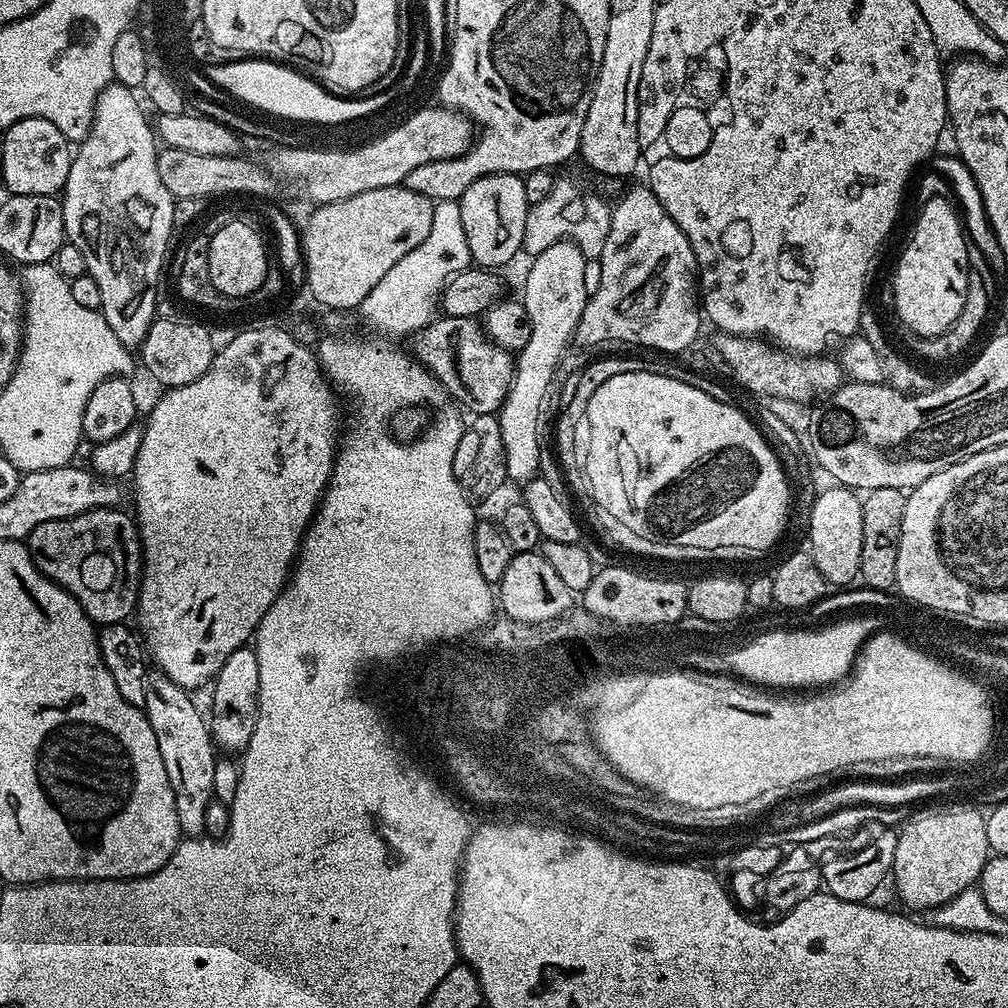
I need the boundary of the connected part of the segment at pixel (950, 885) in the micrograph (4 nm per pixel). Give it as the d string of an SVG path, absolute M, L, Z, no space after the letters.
M948 808L945 812L924 812L921 816L913 815L906 824L903 825L902 831L898 835L898 850L894 850L894 862L890 873L891 883L896 883L896 892L900 895L900 900L908 908L929 908L935 910L940 908L946 902L953 900L960 892L966 891L967 888L973 887L979 881L982 870L990 858L988 843L986 842L986 816L982 811L976 808Z

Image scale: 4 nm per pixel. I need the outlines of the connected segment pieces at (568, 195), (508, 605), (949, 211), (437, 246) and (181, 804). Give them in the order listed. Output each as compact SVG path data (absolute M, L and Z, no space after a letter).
M560 178L547 198L542 198L542 202L529 207L522 249L525 257L542 254L546 246L554 246L554 242L559 240L572 240L580 247L584 256L599 258L606 246L606 234L610 234L612 208L605 197L591 187L588 188L583 188L576 180Z
M539 551L515 553L498 585L498 604L504 607L503 615L509 620L527 624L545 624L556 620L573 607L572 600L573 592L568 589L566 582L562 582L562 578L558 578L558 573Z
M932 196L921 206L920 213L916 216L916 225L912 228L912 237L900 252L896 277L892 280L892 292L896 295L896 312L900 315L901 322L916 336L940 336L948 331L958 314L962 314L962 306L966 302L970 249L968 238L964 234L961 213L954 207L953 201L948 200Z
M437 200L434 204L434 222L426 239L414 246L406 258L398 262L366 294L360 304L358 315L376 332L384 336L405 336L426 327L437 315L440 293L444 283L454 274L470 267L470 257L466 246L466 230L462 230L462 210L454 200Z
M152 670L146 682L146 702L143 714L158 738L158 750L165 763L166 776L174 791L175 810L181 833L196 838L205 833L206 808L214 799L214 768L218 749L212 738L209 721L200 713L200 708L191 700L189 689L178 686L165 672Z

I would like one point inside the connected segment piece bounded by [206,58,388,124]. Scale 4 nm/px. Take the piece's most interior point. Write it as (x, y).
(272, 86)

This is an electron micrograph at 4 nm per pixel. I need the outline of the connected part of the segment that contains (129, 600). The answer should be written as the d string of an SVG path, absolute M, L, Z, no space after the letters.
M119 507L95 508L74 518L62 518L54 522L42 522L28 535L28 553L38 570L48 580L62 586L82 606L82 610L97 626L123 624L135 613L136 600L140 596L142 575L142 553L140 551L140 530L131 515L119 512Z

